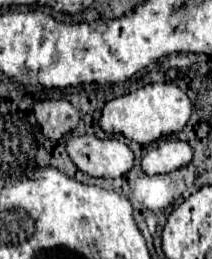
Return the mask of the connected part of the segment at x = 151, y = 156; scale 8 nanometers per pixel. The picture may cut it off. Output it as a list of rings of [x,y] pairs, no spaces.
[[[165,140],[163,144],[159,144],[157,148],[149,150],[143,156],[141,166],[147,174],[167,174],[187,166],[191,158],[193,158],[193,148],[187,142]]]

